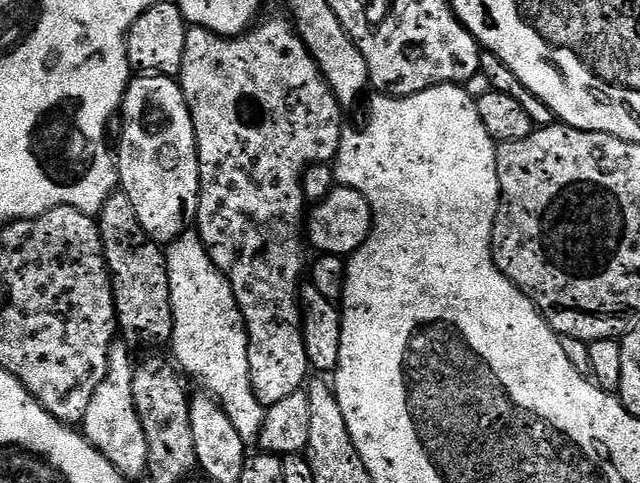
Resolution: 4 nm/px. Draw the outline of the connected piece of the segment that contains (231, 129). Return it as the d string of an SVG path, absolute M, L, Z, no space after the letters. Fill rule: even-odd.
M271 17L262 21L237 37L219 37L207 29L188 28L185 59L181 59L177 80L193 119L199 156L199 240L237 299L247 324L253 395L257 395L260 406L266 407L300 392L308 380L303 311L297 296L305 277L303 173L310 165L334 162L343 138L345 113L290 20ZM243 101L263 101L259 121L243 117Z

